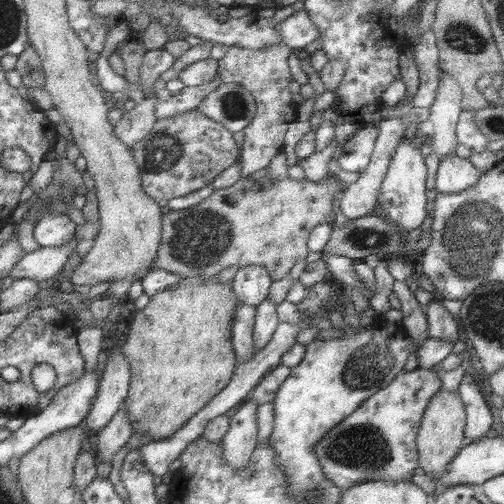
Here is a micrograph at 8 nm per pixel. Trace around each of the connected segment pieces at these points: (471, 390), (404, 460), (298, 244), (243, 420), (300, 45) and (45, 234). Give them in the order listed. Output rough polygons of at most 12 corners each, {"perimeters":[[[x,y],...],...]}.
{"perimeters":[[[474,374],[464,375],[457,390],[467,412],[465,438],[486,437],[492,409]],[[402,370],[314,444],[343,490],[411,480],[442,381]],[[280,152],[201,204],[164,212],[151,268],[256,264],[273,281],[335,223],[338,176],[292,180]],[[247,399],[230,418],[223,460],[251,462],[258,443],[258,402]],[[306,9],[276,23],[282,43],[299,53],[320,36]],[[51,214],[37,223],[42,247],[59,248],[76,239],[68,214]]]}

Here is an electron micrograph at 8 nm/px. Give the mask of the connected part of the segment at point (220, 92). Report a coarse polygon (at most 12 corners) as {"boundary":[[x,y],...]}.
{"boundary":[[220,83],[197,109],[233,133],[257,112],[251,92]]}

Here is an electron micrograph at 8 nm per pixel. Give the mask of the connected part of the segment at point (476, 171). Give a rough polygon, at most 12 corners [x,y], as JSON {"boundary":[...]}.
{"boundary":[[452,152],[439,160],[437,193],[457,194],[482,170]]}

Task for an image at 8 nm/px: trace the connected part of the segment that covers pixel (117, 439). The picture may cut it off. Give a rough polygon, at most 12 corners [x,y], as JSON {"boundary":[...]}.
{"boundary":[[125,401],[98,433],[98,464],[112,462],[133,434]]}

